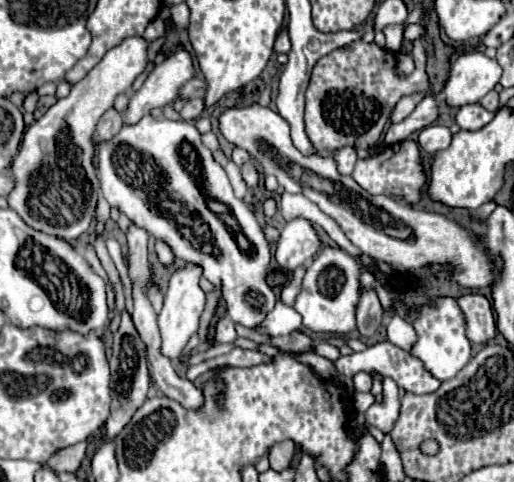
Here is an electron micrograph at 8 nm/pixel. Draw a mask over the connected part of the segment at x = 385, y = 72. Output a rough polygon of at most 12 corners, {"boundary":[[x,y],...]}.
{"boundary":[[354,41],[314,65],[306,133],[318,151],[374,147],[426,67]]}

